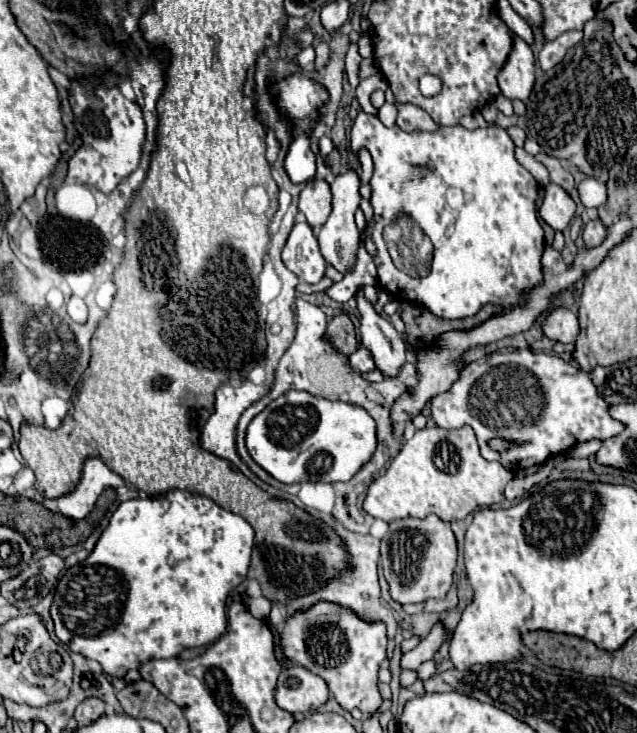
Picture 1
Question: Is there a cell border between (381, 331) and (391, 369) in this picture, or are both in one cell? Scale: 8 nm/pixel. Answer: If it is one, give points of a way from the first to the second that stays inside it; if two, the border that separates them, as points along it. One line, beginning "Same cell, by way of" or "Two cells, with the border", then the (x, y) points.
Same cell, by way of (386, 351)

